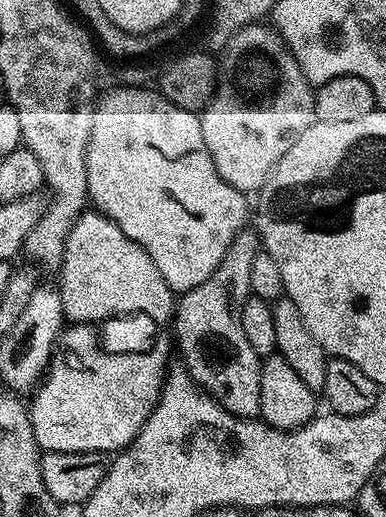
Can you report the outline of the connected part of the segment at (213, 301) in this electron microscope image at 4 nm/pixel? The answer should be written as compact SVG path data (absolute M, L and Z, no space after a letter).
M243 231L235 243L227 247L227 255L223 255L223 263L215 267L211 279L203 279L199 287L180 294L175 301L177 345L185 360L182 361L184 368L200 389L210 393L236 417L256 418L261 412L262 358L255 355L243 335L243 303L247 303L251 295L251 266L259 252L262 252L260 236L253 231Z

